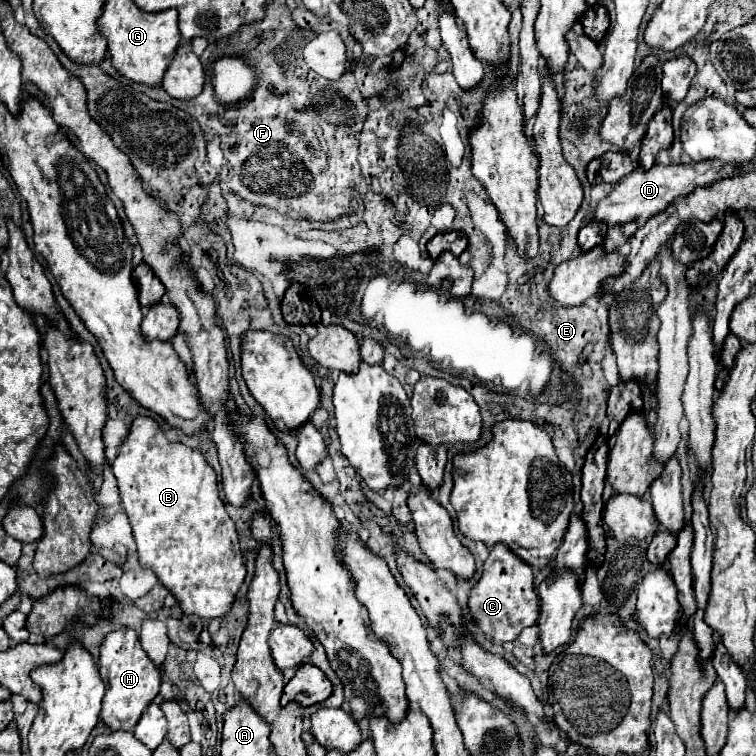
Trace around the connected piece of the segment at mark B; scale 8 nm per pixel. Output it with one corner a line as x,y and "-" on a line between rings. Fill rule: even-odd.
138,417
112,463
112,471
118,479
122,507
134,531
140,565
158,575
160,583
176,597
184,615
198,615
202,619
224,617
232,609
232,601
246,577
246,565
242,563
234,521
228,517
218,495
214,469
198,451
182,443
170,443
154,419

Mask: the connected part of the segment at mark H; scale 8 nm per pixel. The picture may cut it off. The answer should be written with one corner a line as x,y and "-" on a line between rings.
122,627
114,633
108,633
108,637
100,647
98,673
102,681
108,685
102,701
102,715
100,715
102,723
110,731
118,731
118,729
132,731
136,727
136,721
140,721
144,709
152,703
152,699
160,691
160,671
148,659
134,629

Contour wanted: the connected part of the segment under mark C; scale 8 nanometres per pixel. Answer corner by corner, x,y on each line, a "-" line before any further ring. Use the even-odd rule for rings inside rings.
494,545
490,557
484,561
482,579
470,593
470,613
478,629
496,645
514,641
524,627
530,627
538,621
540,601
532,585
532,567
528,567
516,553
506,545

